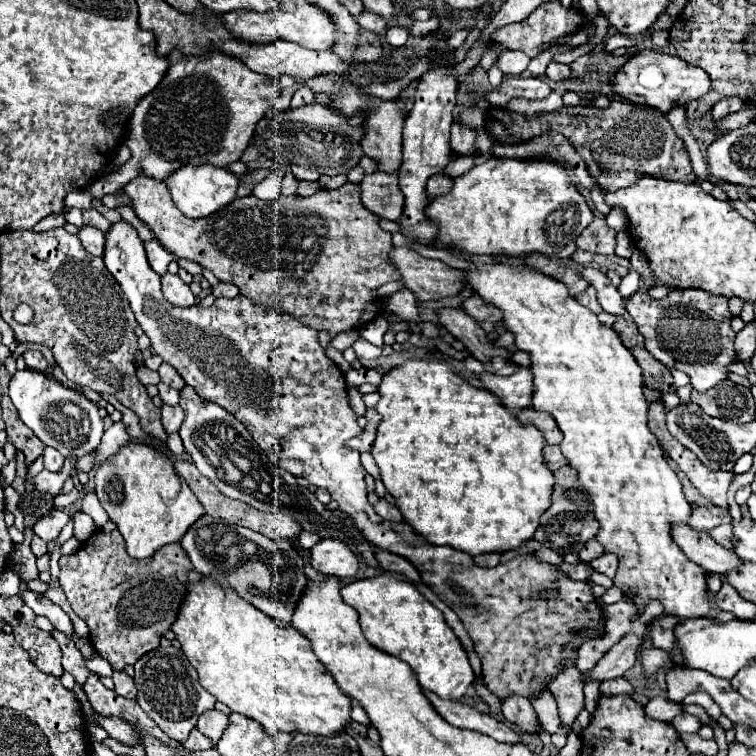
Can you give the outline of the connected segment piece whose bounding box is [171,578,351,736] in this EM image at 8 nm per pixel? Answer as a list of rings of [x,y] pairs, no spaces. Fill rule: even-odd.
[[[213,578],[189,582],[185,602],[179,608],[171,630],[181,642],[181,652],[199,672],[201,686],[233,712],[257,720],[269,734],[303,732],[315,736],[333,736],[349,722],[351,700],[337,688],[331,674],[311,650],[309,640],[305,640],[305,636],[291,624],[277,622],[269,614],[263,614],[249,602],[241,600],[233,588],[221,588],[221,584],[217,584]]]

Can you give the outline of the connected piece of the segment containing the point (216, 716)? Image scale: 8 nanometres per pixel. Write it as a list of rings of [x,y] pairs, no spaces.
[[[209,710],[197,720],[197,730],[201,734],[205,734],[207,738],[211,738],[211,742],[215,746],[217,740],[221,738],[223,730],[227,728],[227,724],[229,724],[229,720],[227,720],[225,714],[221,714],[219,710]]]

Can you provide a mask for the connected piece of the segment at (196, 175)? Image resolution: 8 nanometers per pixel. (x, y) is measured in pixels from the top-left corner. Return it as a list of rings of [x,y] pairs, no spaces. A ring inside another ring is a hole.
[[[181,166],[179,170],[171,172],[169,176],[163,178],[163,182],[167,184],[175,206],[187,216],[187,218],[205,218],[217,210],[221,210],[223,206],[227,206],[229,202],[235,200],[237,188],[239,188],[239,180],[233,172],[229,172],[227,168],[217,168],[217,166]]]

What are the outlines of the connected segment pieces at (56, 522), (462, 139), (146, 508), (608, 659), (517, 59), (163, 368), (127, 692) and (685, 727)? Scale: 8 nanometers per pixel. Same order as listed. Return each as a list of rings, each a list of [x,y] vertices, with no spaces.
[[[53,508],[47,516],[43,516],[43,518],[39,518],[39,520],[35,522],[33,532],[35,532],[35,536],[39,536],[41,540],[51,542],[51,540],[55,540],[55,538],[59,536],[59,532],[61,532],[61,528],[67,524],[67,520],[69,520],[69,514]]]
[[[455,122],[451,128],[451,148],[453,152],[463,154],[463,156],[471,154],[475,150],[475,130]]]
[[[137,442],[123,444],[117,454],[109,456],[97,468],[95,494],[123,534],[127,552],[133,558],[151,556],[157,548],[179,542],[189,526],[205,514],[191,488],[177,474],[173,462],[159,450]]]
[[[625,634],[601,660],[599,664],[593,668],[593,678],[603,682],[603,680],[611,680],[611,678],[619,678],[623,676],[637,660],[637,654],[641,652],[645,638],[637,636],[637,634]]]
[[[503,50],[497,58],[497,66],[503,74],[507,76],[519,76],[521,72],[525,72],[529,64],[529,56],[525,56],[523,52],[513,52],[513,50]]]
[[[161,364],[159,366],[159,376],[161,376],[161,382],[165,382],[165,384],[169,384],[171,388],[177,388],[177,390],[181,390],[183,386],[185,386],[185,382],[183,382],[183,378],[179,376],[179,372],[173,368],[173,366],[169,366],[169,364]]]
[[[113,672],[113,682],[115,682],[115,692],[123,698],[135,698],[137,688],[133,684],[133,678],[129,678],[125,672]]]
[[[679,714],[679,716],[673,718],[671,724],[677,728],[679,734],[683,734],[683,732],[697,732],[703,726],[701,720],[697,716],[691,716],[691,714]]]

